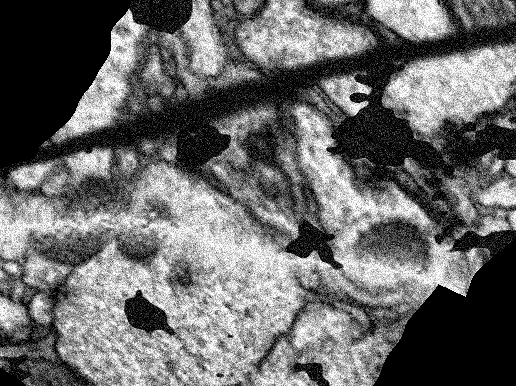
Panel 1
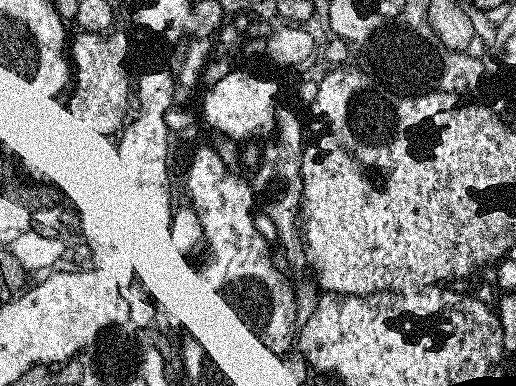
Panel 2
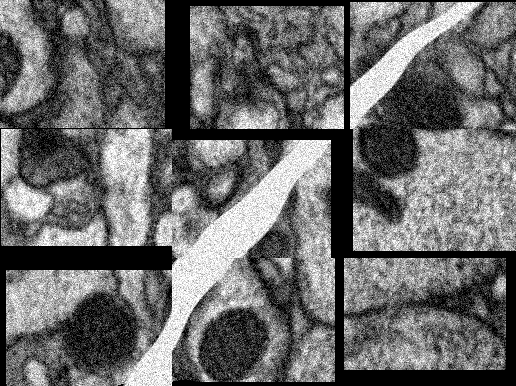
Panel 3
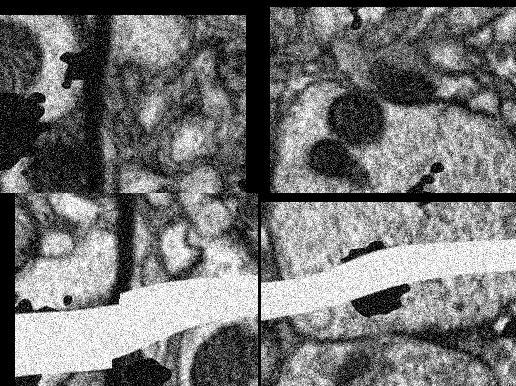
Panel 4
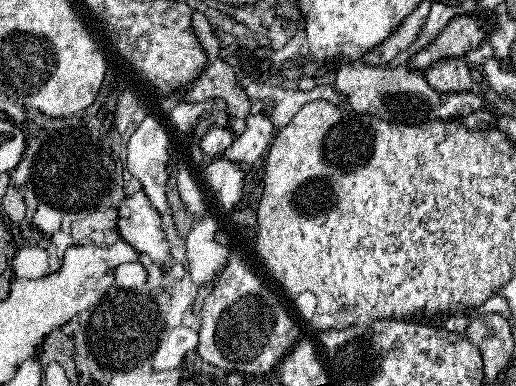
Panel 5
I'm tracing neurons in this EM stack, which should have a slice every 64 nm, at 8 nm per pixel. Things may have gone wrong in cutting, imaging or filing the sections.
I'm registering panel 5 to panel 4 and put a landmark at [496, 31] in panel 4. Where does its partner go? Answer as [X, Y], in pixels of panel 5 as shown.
[496, 48]

